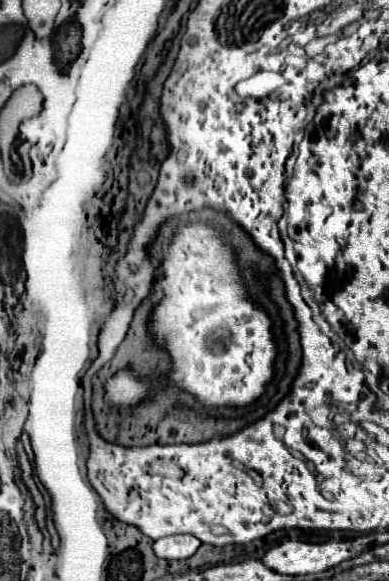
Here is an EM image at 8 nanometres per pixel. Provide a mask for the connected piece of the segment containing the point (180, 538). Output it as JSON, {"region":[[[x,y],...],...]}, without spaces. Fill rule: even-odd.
{"region":[[[168,535],[162,537],[154,543],[154,551],[156,555],[160,555],[160,559],[168,559],[168,561],[176,561],[176,559],[188,559],[192,557],[198,549],[200,549],[202,541],[194,535]]]}

